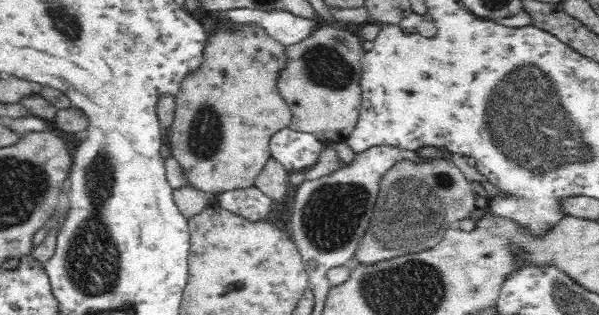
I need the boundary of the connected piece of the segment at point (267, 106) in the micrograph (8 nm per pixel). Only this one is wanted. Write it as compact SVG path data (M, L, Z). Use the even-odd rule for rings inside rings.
M252 29L252 31L232 31L232 33L214 33L208 37L208 45L206 47L206 52L204 53L204 63L202 63L202 69L194 75L194 77L189 77L184 79L182 87L180 87L180 93L176 95L176 114L174 118L174 125L172 125L169 135L169 143L172 151L172 157L176 158L182 167L184 167L184 172L186 172L186 177L190 180L190 183L195 188L202 191L212 192L217 195L219 193L224 193L225 191L230 191L233 189L252 187L258 172L264 167L267 159L271 156L268 149L269 135L272 132L278 131L283 127L286 127L290 123L291 111L289 107L281 99L280 94L277 92L277 82L280 77L280 71L284 71L290 63L290 54L288 54L288 48L277 42L275 39L266 35L264 31L260 29Z

